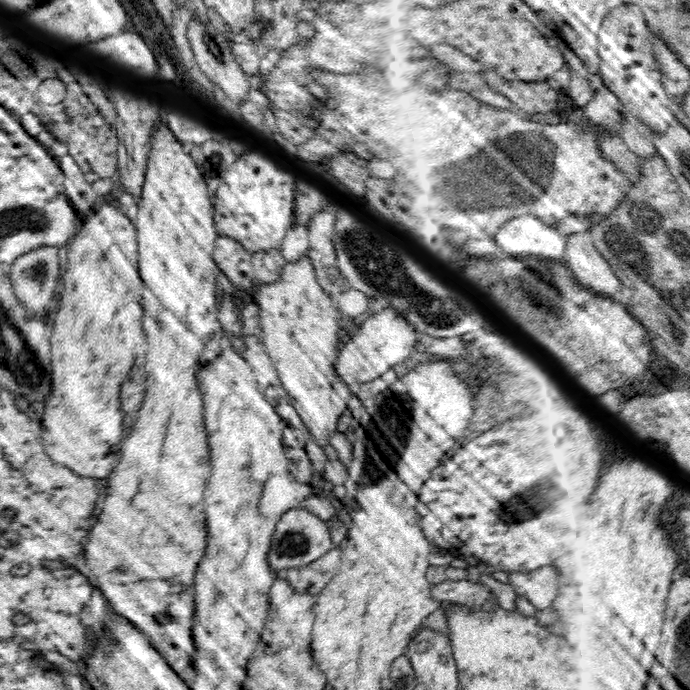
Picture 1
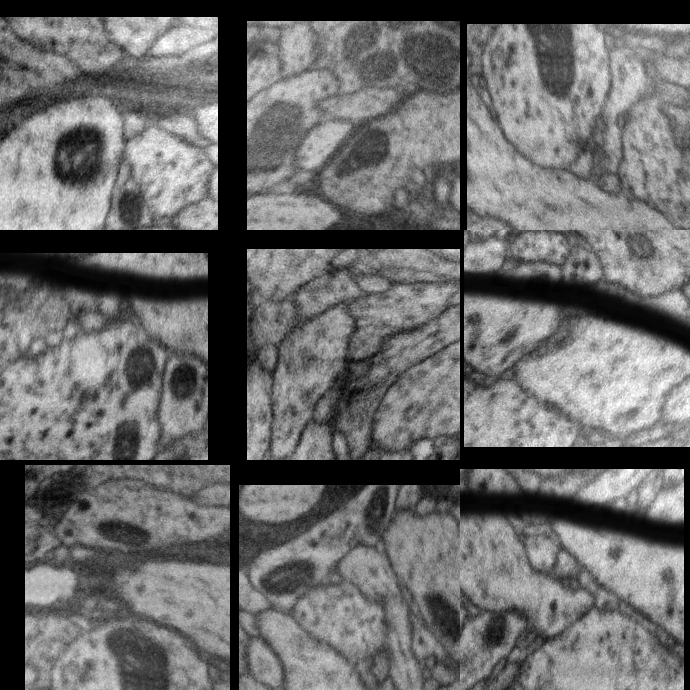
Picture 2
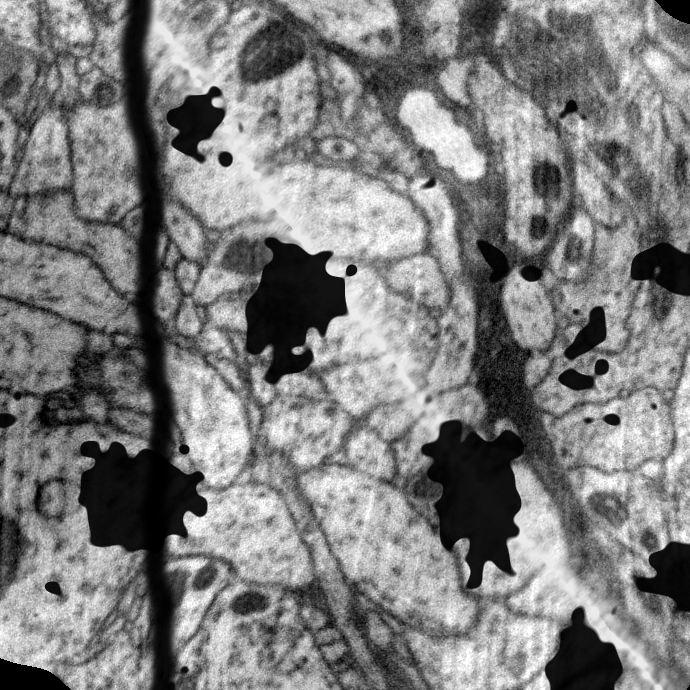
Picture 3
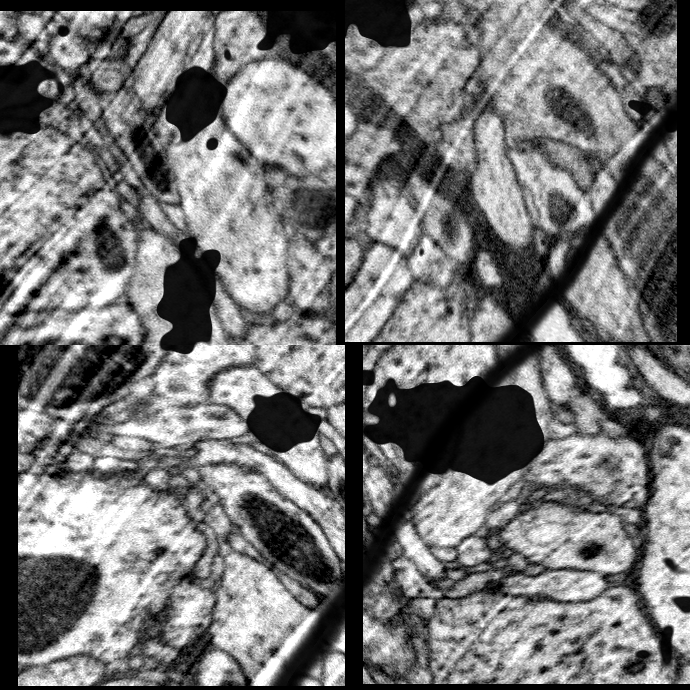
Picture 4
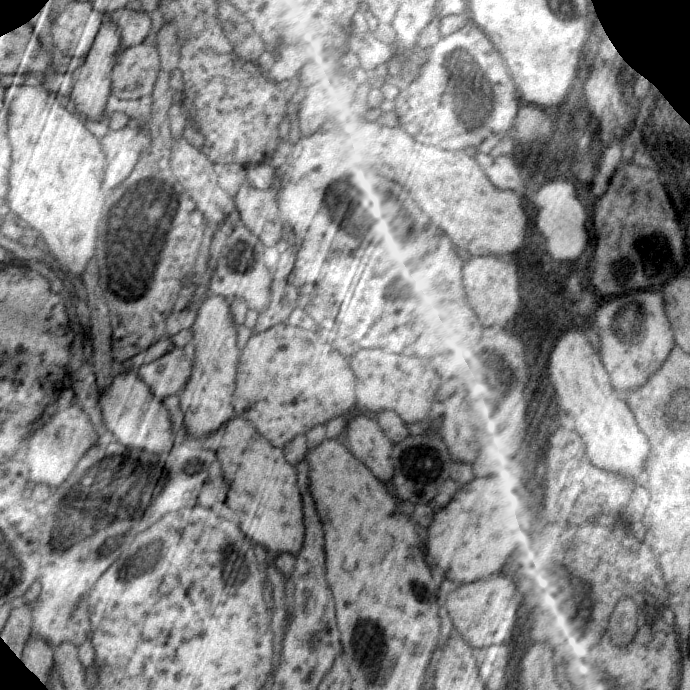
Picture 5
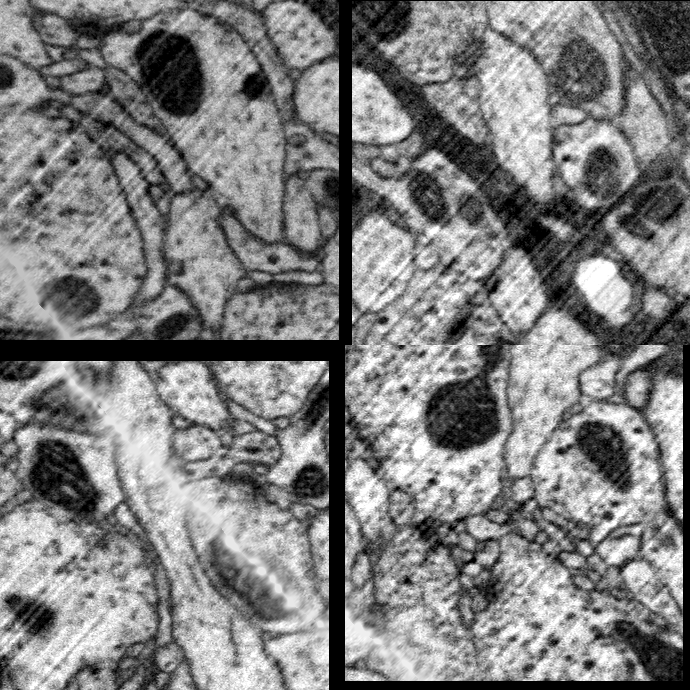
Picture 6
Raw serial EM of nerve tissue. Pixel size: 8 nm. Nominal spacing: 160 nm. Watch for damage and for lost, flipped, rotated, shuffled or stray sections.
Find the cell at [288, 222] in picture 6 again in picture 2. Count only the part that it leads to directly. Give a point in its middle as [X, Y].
[208, 216]

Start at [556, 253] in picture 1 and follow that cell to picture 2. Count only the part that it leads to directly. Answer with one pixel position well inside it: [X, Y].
[318, 147]

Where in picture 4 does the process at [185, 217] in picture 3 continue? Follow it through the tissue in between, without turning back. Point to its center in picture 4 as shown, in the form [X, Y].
[415, 548]

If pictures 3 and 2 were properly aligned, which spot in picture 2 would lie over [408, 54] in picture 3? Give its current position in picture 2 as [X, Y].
[85, 549]

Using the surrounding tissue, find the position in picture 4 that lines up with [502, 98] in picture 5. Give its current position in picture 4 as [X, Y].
[651, 450]

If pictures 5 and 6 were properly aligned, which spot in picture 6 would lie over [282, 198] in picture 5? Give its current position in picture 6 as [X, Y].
[374, 473]

